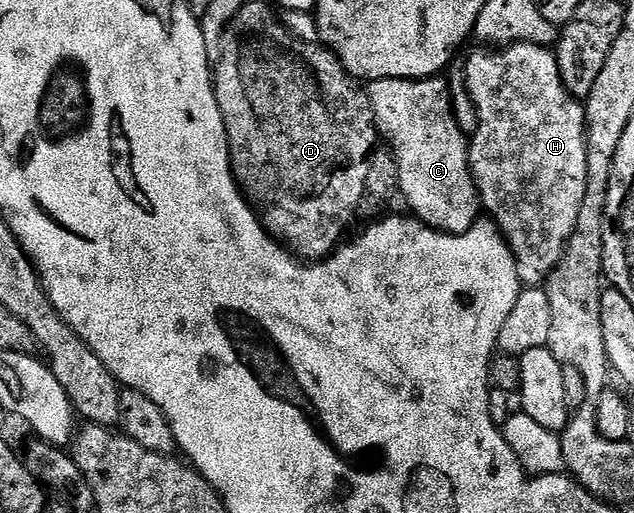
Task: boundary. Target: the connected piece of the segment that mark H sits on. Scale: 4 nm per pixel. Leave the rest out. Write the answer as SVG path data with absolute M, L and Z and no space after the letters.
M520 41L505 47L482 47L479 53L470 57L466 65L466 89L474 100L474 109L478 112L478 130L470 141L470 171L474 175L474 183L478 186L478 196L483 210L486 209L495 225L502 230L502 236L510 245L514 258L518 264L518 278L523 286L538 287L549 278L557 269L566 254L566 245L572 239L572 235L578 230L581 208L584 207L584 195L588 187L588 155L586 154L586 107L579 98L573 97L566 90L566 85L560 75L558 58L553 48L544 45L530 45L527 41Z

